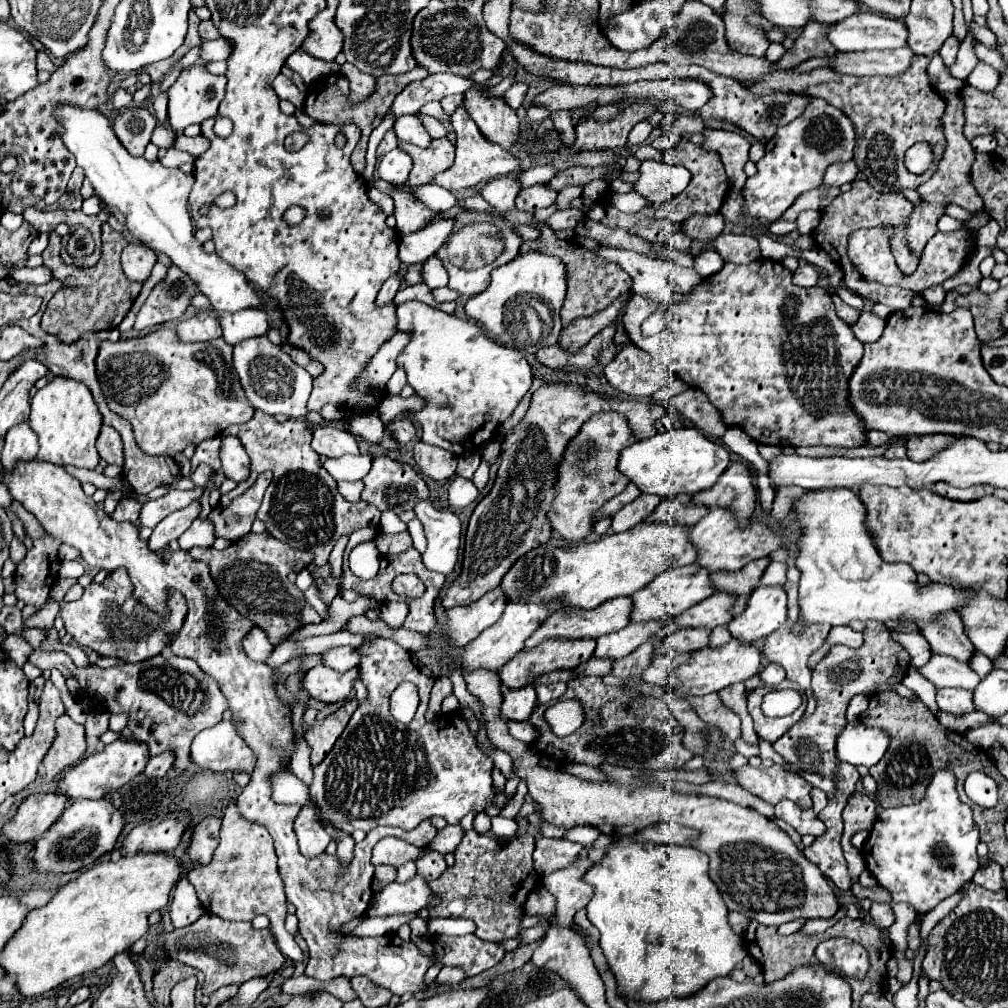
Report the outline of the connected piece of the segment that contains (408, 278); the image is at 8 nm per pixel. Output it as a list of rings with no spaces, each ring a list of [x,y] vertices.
[[[422,263],[410,265],[410,267],[408,267],[408,271],[406,271],[406,275],[404,275],[404,281],[406,281],[408,285],[416,285],[416,283],[424,283],[424,279],[422,279],[420,271],[422,271]]]

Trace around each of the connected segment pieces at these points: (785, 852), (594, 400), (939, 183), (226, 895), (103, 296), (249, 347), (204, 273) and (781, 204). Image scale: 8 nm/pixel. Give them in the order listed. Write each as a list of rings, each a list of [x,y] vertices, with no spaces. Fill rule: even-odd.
[[[479,669],[465,673],[463,677],[469,692],[478,697],[482,704],[482,717],[486,721],[488,739],[492,741],[492,745],[496,749],[506,751],[512,757],[516,775],[522,781],[526,781],[530,797],[542,807],[542,819],[556,823],[556,825],[564,825],[564,827],[592,825],[608,837],[634,835],[634,833],[638,833],[650,825],[662,823],[662,821],[692,827],[692,829],[700,831],[696,841],[692,843],[692,847],[704,851],[710,857],[710,865],[708,865],[710,879],[720,889],[728,909],[730,911],[742,911],[742,913],[752,909],[752,915],[748,915],[748,917],[752,917],[752,919],[756,917],[756,921],[762,925],[782,925],[786,921],[794,921],[800,917],[804,917],[804,919],[830,919],[840,909],[830,881],[822,875],[820,869],[816,869],[816,865],[812,861],[808,861],[800,853],[800,849],[794,845],[794,841],[772,819],[756,813],[754,809],[740,807],[736,803],[730,803],[730,801],[724,801],[718,797],[710,797],[710,795],[680,793],[676,789],[658,787],[658,785],[648,785],[648,787],[626,787],[626,785],[606,785],[606,783],[598,785],[598,783],[590,783],[590,781],[580,781],[580,779],[576,779],[568,773],[562,773],[562,771],[554,773],[554,769],[546,769],[540,765],[540,755],[538,755],[536,747],[522,743],[508,733],[508,723],[506,723],[504,715],[500,713],[502,687],[500,687],[498,673]]]
[[[546,383],[536,389],[528,413],[504,439],[498,477],[492,491],[476,505],[470,517],[462,571],[448,585],[442,597],[444,609],[478,601],[482,595],[500,585],[500,579],[510,569],[512,561],[528,553],[528,549],[550,541],[552,529],[548,527],[546,513],[552,507],[552,497],[556,495],[556,465],[560,463],[566,443],[580,431],[580,425],[600,411],[626,415],[630,429],[638,439],[656,435],[654,423],[666,415],[666,409],[660,403],[648,399],[608,399],[574,383]]]
[[[944,93],[942,97],[946,101],[946,109],[944,109],[944,115],[940,119],[940,125],[942,125],[942,131],[946,137],[944,155],[938,163],[936,173],[930,177],[930,181],[922,183],[916,189],[922,203],[914,205],[912,215],[906,221],[906,243],[908,243],[908,249],[914,257],[920,257],[926,241],[938,233],[936,225],[938,225],[938,219],[944,215],[944,209],[948,203],[960,205],[966,211],[980,211],[982,209],[982,201],[980,201],[980,197],[976,197],[976,191],[972,189],[972,183],[968,181],[968,165],[972,165],[974,151],[972,151],[970,141],[964,137],[964,123],[966,123],[964,121],[964,103],[960,101],[958,93]]]
[[[235,800],[230,801],[222,817],[220,845],[216,849],[216,857],[212,859],[212,863],[208,863],[208,867],[196,867],[194,871],[190,871],[188,881],[196,887],[198,899],[208,913],[232,921],[252,921],[256,915],[266,915],[270,919],[270,929],[276,937],[280,951],[294,963],[302,961],[302,949],[296,945],[294,937],[284,929],[286,897],[284,885],[276,871],[272,837],[264,827],[248,823],[240,815]]]
[[[104,223],[102,257],[96,263],[96,267],[90,267],[90,269],[78,269],[78,267],[62,263],[60,241],[62,241],[62,237],[54,231],[50,231],[48,247],[42,253],[44,267],[48,267],[52,271],[52,277],[62,283],[62,289],[54,293],[54,297],[50,299],[50,303],[42,315],[42,329],[46,333],[58,337],[62,343],[74,343],[88,331],[104,331],[110,327],[112,329],[118,327],[142,289],[142,283],[130,281],[120,267],[120,253],[126,247],[126,239],[122,237],[122,233],[114,231],[108,223]]]
[[[266,335],[236,345],[234,367],[254,409],[260,409],[266,415],[292,415],[296,419],[308,415],[306,403],[312,391],[312,375],[304,367],[296,365],[290,355],[282,351],[280,345],[274,345]]]
[[[56,105],[54,117],[64,129],[64,147],[76,157],[76,163],[84,169],[94,191],[126,215],[126,225],[136,241],[166,253],[174,265],[192,279],[200,293],[210,299],[214,309],[228,313],[264,309],[264,301],[256,295],[244,273],[228,265],[216,253],[206,253],[196,241],[194,225],[188,213],[188,193],[194,181],[192,175],[184,175],[180,169],[166,169],[160,161],[150,163],[144,157],[132,157],[122,147],[116,133],[112,133],[110,121],[96,109]]]
[[[812,99],[798,119],[780,127],[776,135],[764,145],[766,153],[756,163],[758,173],[746,179],[746,185],[742,189],[742,213],[750,219],[756,219],[752,229],[766,233],[768,227],[782,217],[782,213],[794,203],[798,195],[822,185],[822,177],[828,165],[852,159],[854,143],[856,133],[848,117],[844,117],[844,113],[840,113],[826,101]]]

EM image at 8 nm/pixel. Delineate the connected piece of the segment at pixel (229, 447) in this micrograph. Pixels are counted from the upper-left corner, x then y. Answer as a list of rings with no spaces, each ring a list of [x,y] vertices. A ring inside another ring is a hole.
[[[222,437],[222,447],[220,447],[220,461],[222,461],[222,473],[236,481],[242,483],[250,475],[250,457],[246,455],[244,447],[236,437]]]

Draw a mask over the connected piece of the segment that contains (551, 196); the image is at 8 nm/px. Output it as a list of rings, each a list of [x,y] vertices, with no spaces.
[[[532,185],[532,187],[526,187],[518,193],[516,197],[516,209],[520,211],[528,211],[528,213],[534,213],[536,209],[542,209],[542,207],[550,207],[554,201],[556,201],[556,195],[558,191],[550,189],[548,185]]]

